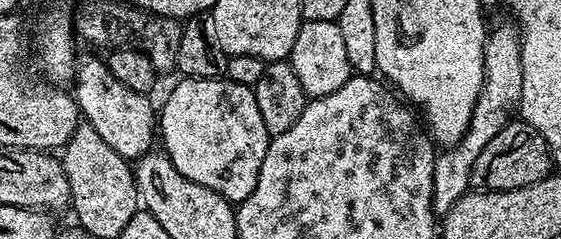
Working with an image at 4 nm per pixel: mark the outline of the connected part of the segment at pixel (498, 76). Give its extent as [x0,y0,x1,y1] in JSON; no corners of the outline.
[432,23,522,218]

